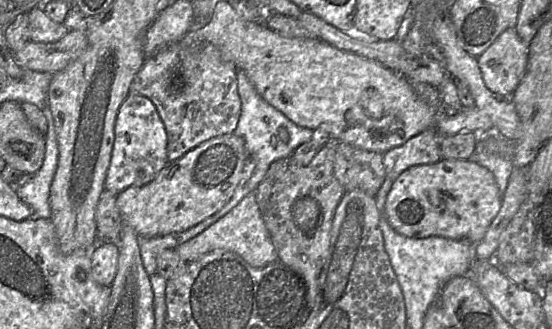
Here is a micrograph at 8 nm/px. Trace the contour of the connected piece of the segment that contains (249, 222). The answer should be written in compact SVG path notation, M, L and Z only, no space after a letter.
M255 191L246 195L226 215L202 233L175 248L184 262L196 261L215 249L232 251L256 268L264 267L278 260L277 252L259 210Z

